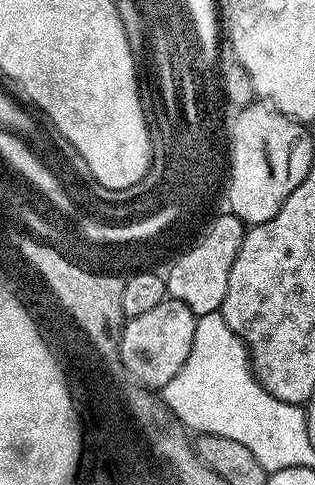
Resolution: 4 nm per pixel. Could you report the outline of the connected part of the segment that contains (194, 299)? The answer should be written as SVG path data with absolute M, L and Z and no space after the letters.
M231 213L217 214L211 234L207 234L199 246L186 257L179 259L167 268L168 294L171 298L182 301L196 316L214 313L220 310L226 297L226 285L230 269L238 257L238 249L244 240L246 224Z

